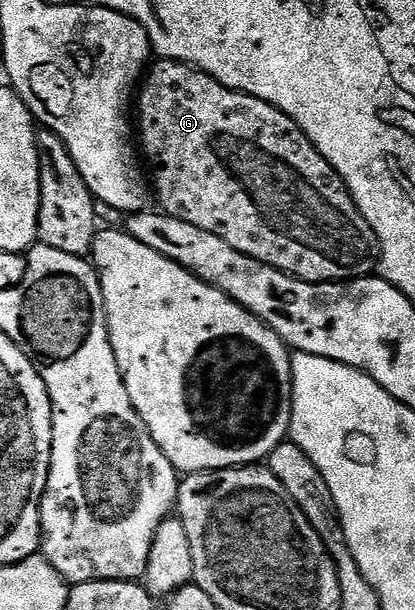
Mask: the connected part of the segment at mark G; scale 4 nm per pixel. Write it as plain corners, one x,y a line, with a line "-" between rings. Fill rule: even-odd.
157,60
144,75
139,97
135,102
135,114
136,117
137,114
141,117
139,138
141,134
141,146
145,149
144,161
151,175
151,186
155,191
156,201
157,198
161,201
160,209
164,213
170,214
173,218
179,218
187,224
195,224
195,228
203,228
203,232
211,232
211,236
219,236
219,240
231,244
235,252
243,252
243,256
251,260
259,260
279,272
289,274
292,278
298,278
304,282
347,282
350,278
370,277
378,269
377,237
371,224
367,224
367,220
359,212
347,184
339,176
339,172
335,172
333,165
317,151
315,144
303,132
303,128
299,128
299,124
295,124
295,120
291,120
291,116
287,116
279,108
250,94
227,88
205,71
187,66
183,62

